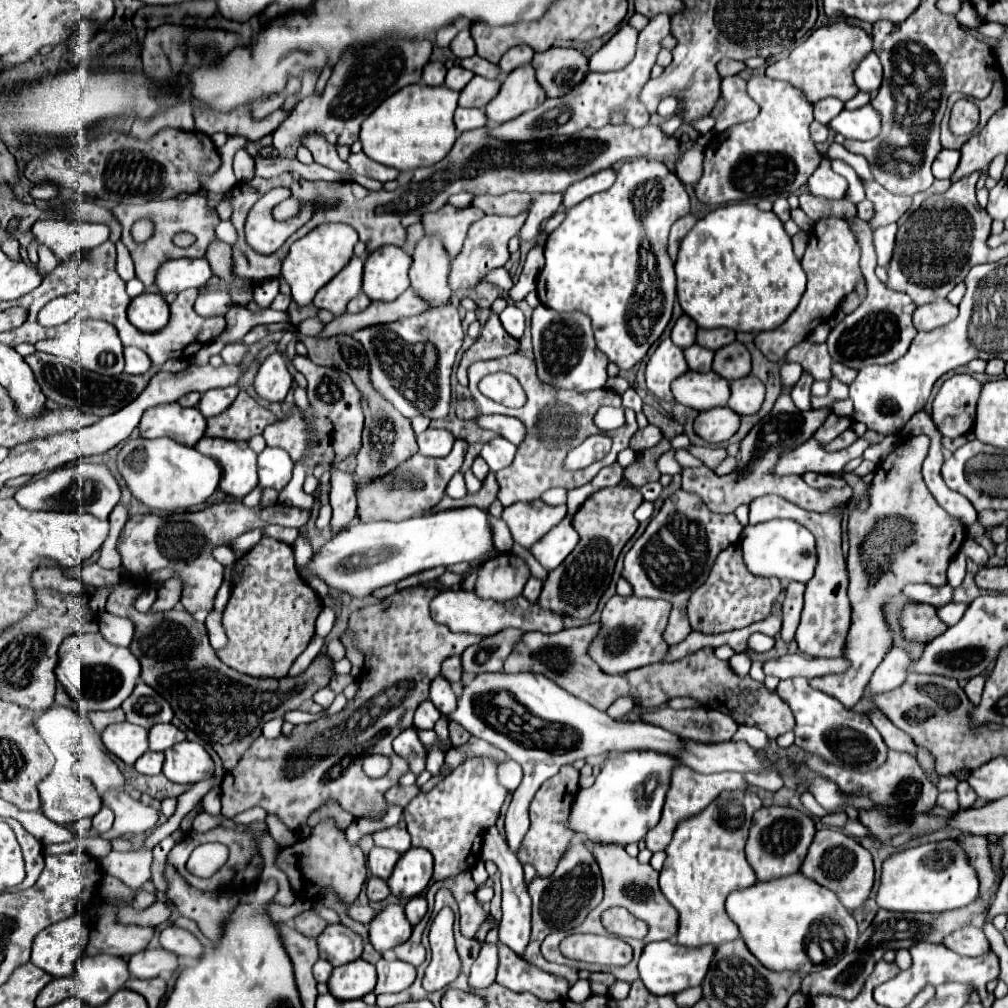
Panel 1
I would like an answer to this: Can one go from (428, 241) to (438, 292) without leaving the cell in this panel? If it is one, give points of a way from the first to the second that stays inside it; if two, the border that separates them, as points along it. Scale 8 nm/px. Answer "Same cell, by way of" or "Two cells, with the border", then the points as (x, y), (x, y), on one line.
Same cell, by way of (433, 267)

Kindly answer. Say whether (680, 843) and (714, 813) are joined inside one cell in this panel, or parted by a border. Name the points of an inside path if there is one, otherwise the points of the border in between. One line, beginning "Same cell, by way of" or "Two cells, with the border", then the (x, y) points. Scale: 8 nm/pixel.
Same cell, by way of (684, 830)

